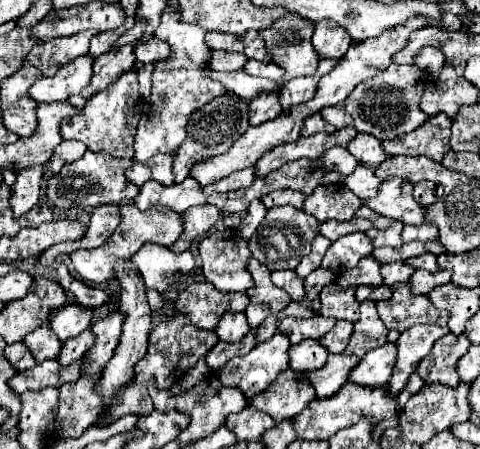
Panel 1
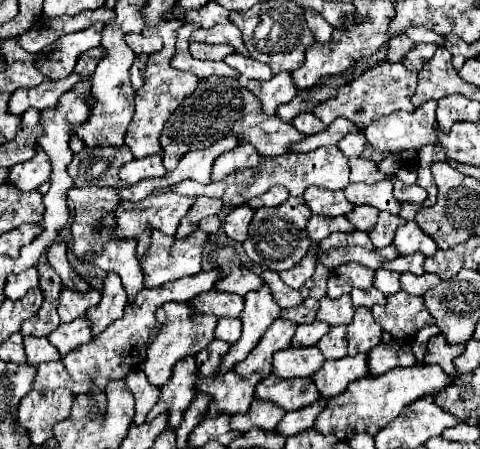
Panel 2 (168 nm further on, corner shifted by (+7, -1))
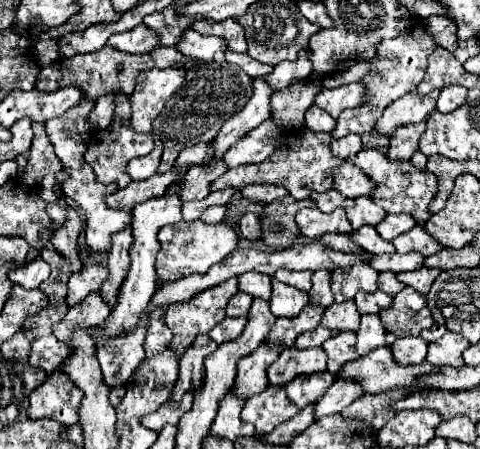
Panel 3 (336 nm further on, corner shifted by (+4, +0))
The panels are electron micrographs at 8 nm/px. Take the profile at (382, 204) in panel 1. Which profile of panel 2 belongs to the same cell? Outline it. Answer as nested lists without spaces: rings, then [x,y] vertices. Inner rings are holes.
[[[382,179],[372,185],[352,183],[344,189],[344,193],[352,205],[370,205],[378,211],[388,211],[392,215],[398,215],[402,209],[400,201],[392,195],[392,179]]]

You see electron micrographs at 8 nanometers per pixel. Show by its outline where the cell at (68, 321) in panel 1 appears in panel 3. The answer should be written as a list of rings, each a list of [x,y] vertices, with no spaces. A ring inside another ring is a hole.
[[[97,264],[81,268],[77,274],[73,274],[67,284],[69,286],[69,292],[67,292],[69,306],[75,306],[77,302],[81,302],[91,290],[99,290],[105,278],[107,278],[107,268],[97,266]]]

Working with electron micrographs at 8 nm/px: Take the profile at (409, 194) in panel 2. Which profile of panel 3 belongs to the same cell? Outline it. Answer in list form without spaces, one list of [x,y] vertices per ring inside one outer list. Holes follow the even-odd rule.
[[[361,150],[351,158],[375,184],[373,198],[375,202],[391,202],[391,212],[393,214],[411,214],[417,218],[417,222],[427,222],[431,218],[429,204],[437,194],[437,176],[429,170],[419,170],[413,166],[411,160],[401,162],[401,160],[389,160],[383,152],[379,150]]]

